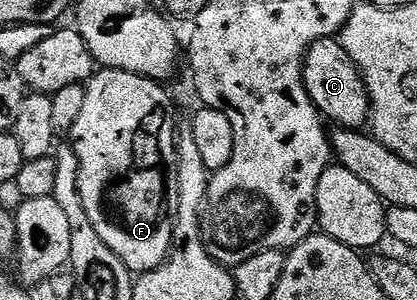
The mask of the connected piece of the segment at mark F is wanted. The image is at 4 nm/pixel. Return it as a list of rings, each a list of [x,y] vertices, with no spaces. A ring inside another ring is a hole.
[[[99,69],[89,82],[85,83],[86,95],[84,96],[84,109],[80,112],[76,124],[69,132],[68,138],[76,152],[76,160],[80,162],[80,200],[84,200],[84,212],[88,212],[88,220],[92,220],[92,228],[100,235],[100,240],[120,256],[120,260],[135,275],[141,276],[147,270],[154,270],[158,266],[163,266],[170,256],[174,244],[174,219],[176,217],[176,121],[174,122],[174,102],[170,99],[170,94],[165,89],[163,83],[154,82],[151,78],[145,78],[132,72],[123,70]]]

